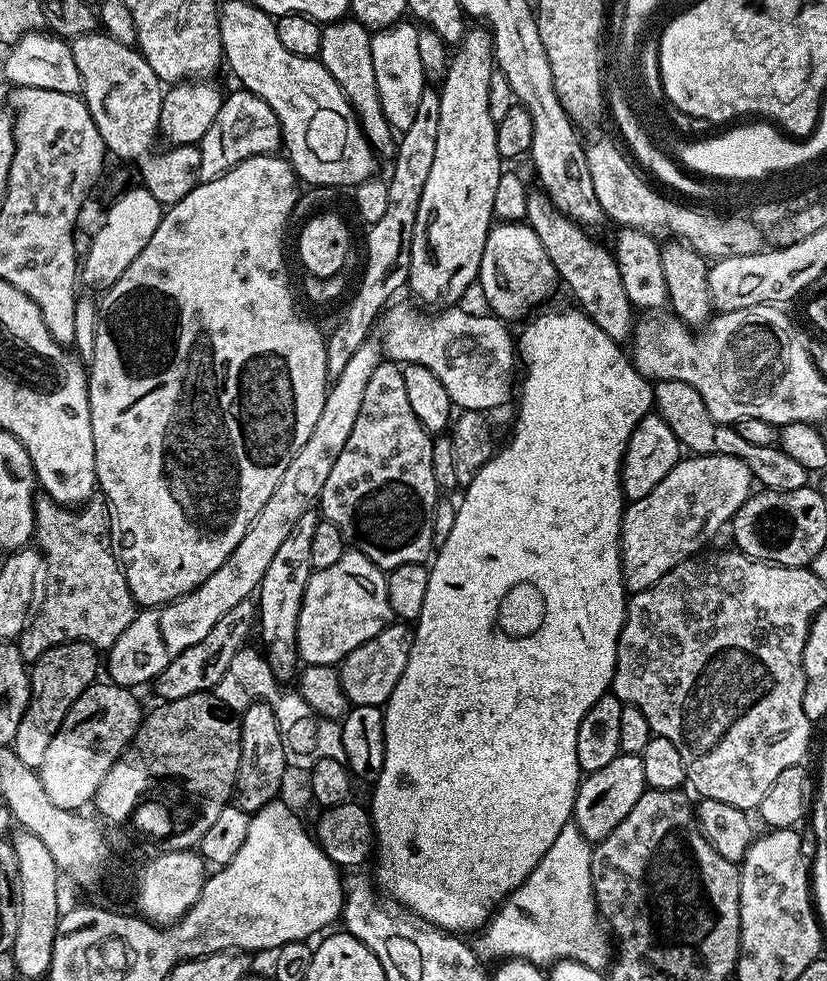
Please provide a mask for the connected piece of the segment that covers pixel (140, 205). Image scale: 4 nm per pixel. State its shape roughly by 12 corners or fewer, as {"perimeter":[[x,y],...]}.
{"perimeter":[[143,186],[108,208],[82,280],[107,290],[142,254],[165,209]]}

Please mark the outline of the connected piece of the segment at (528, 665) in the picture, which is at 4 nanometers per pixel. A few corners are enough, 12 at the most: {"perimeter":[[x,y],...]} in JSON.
{"perimeter":[[533,315],[383,705],[379,887],[483,929],[572,820],[653,385]]}

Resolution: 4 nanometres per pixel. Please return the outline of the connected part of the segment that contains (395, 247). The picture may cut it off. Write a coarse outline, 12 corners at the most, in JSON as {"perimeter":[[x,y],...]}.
{"perimeter":[[426,86],[399,133],[390,198],[368,229],[356,297],[326,336],[326,370],[373,335],[408,282],[418,202],[438,147],[440,93]]}

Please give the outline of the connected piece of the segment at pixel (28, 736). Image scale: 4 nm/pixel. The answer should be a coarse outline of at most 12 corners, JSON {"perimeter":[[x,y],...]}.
{"perimeter":[[62,642],[30,668],[10,749],[39,770],[70,706],[97,683],[92,644]]}

